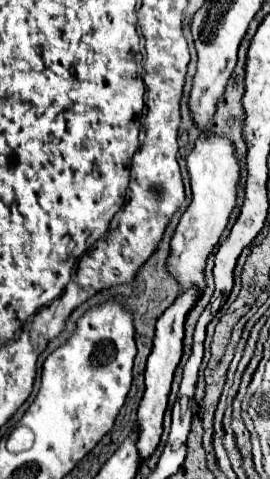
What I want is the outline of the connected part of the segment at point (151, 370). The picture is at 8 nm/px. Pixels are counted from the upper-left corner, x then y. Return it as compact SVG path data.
M188 287L184 293L180 293L174 303L162 313L162 317L156 323L156 337L154 337L154 347L152 353L148 357L148 365L146 365L146 391L142 397L142 403L138 407L138 427L140 427L140 439L138 439L138 447L140 447L140 457L146 459L152 455L152 451L156 449L160 435L162 435L162 417L164 411L168 407L168 395L170 395L170 383L172 383L172 375L176 365L180 363L182 357L182 339L184 339L184 321L186 315L190 313L190 309L194 307L194 303L198 301L198 287Z

